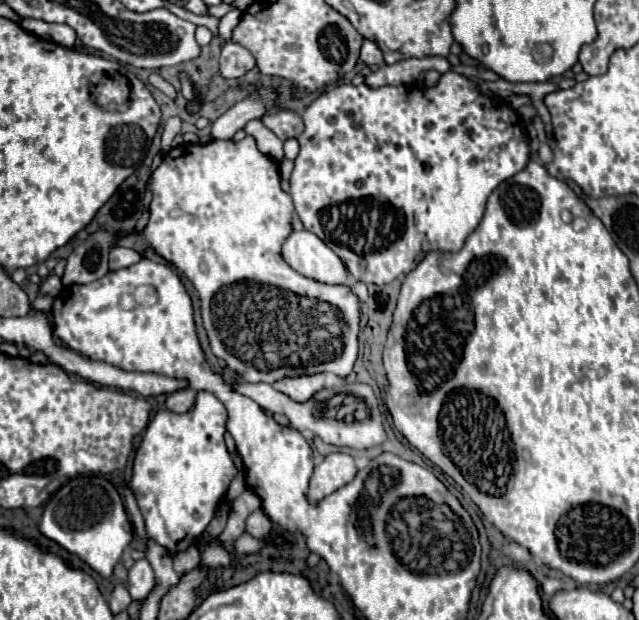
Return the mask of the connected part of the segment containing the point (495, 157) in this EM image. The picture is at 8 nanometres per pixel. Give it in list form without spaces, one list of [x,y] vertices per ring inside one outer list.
[[[445,72],[441,74],[439,82],[435,86],[379,86],[379,88],[369,88],[367,84],[337,84],[323,94],[315,98],[315,102],[303,112],[303,124],[305,130],[297,138],[299,142],[299,154],[295,158],[295,168],[291,172],[291,198],[295,204],[295,212],[299,214],[305,230],[311,230],[313,234],[319,234],[335,254],[343,260],[347,266],[349,274],[365,284],[389,284],[393,282],[399,274],[407,274],[413,270],[423,256],[429,250],[449,250],[457,252],[463,248],[465,238],[477,228],[477,224],[483,218],[485,212],[485,202],[489,194],[501,184],[503,180],[511,178],[513,174],[521,172],[527,162],[529,162],[529,140],[523,130],[523,122],[519,114],[507,104],[507,100],[499,96],[485,96],[479,92],[479,84],[469,80],[467,76],[459,72]]]

